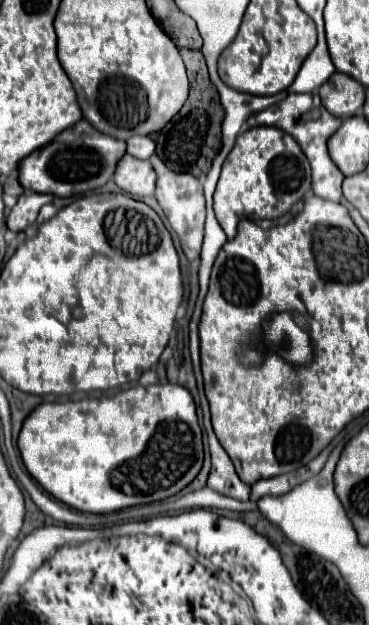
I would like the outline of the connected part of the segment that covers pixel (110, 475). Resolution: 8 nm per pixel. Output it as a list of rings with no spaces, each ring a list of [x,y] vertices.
[[[177,384],[133,386],[111,398],[85,398],[65,404],[45,402],[27,416],[17,446],[29,474],[51,496],[91,514],[109,514],[175,496],[195,480],[203,466],[203,440],[195,400],[187,388]]]

